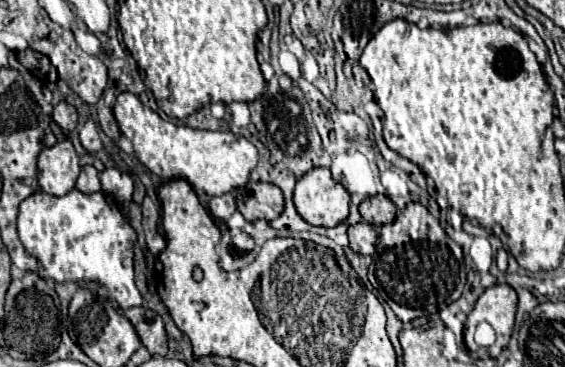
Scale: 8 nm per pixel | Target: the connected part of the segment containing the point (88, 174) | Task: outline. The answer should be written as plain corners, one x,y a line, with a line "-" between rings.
84,166
78,180
76,180
76,188
84,194
92,194
92,192
100,192
102,186
100,186
100,178
98,178
98,172
94,166

